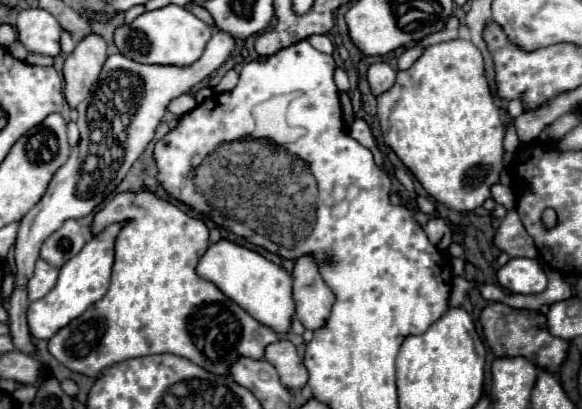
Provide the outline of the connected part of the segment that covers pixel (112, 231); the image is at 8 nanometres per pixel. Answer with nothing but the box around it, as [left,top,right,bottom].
[28,222,126,340]

